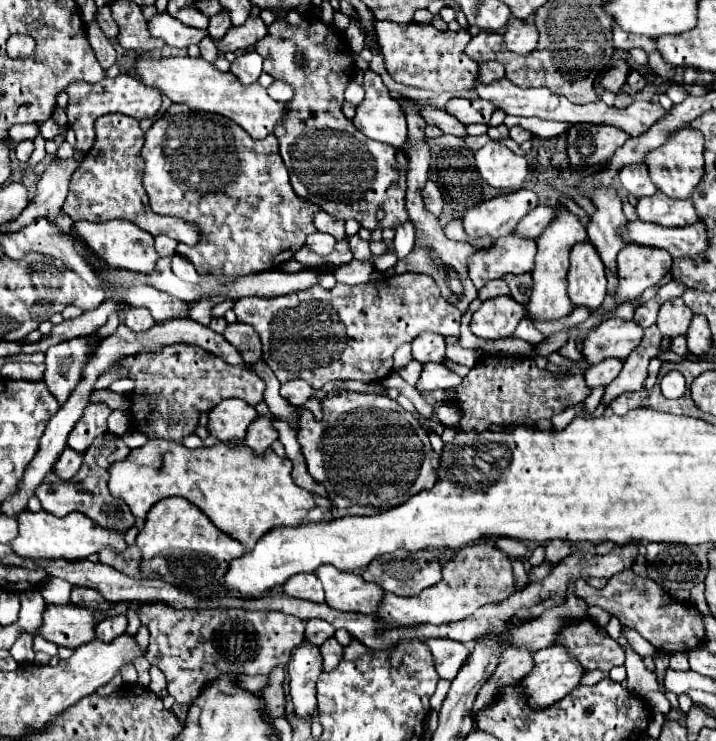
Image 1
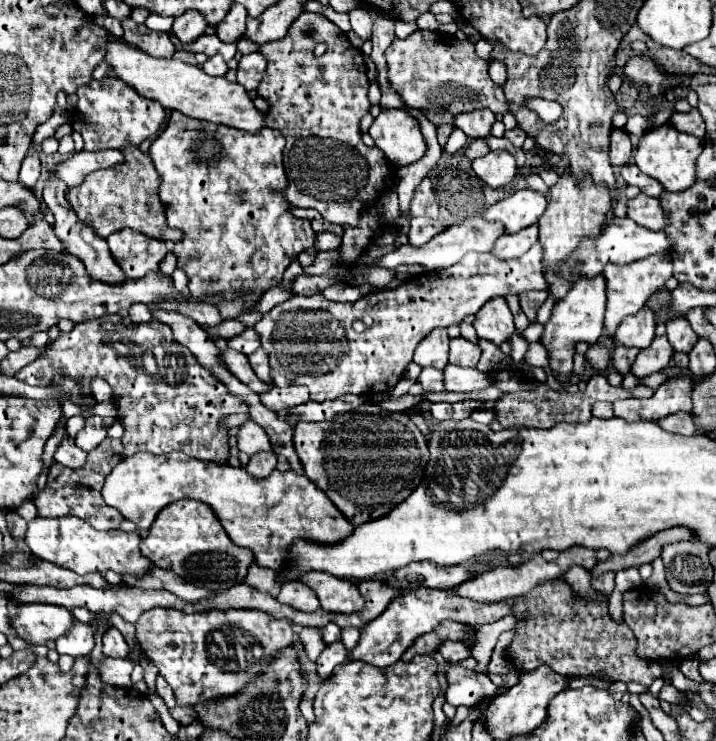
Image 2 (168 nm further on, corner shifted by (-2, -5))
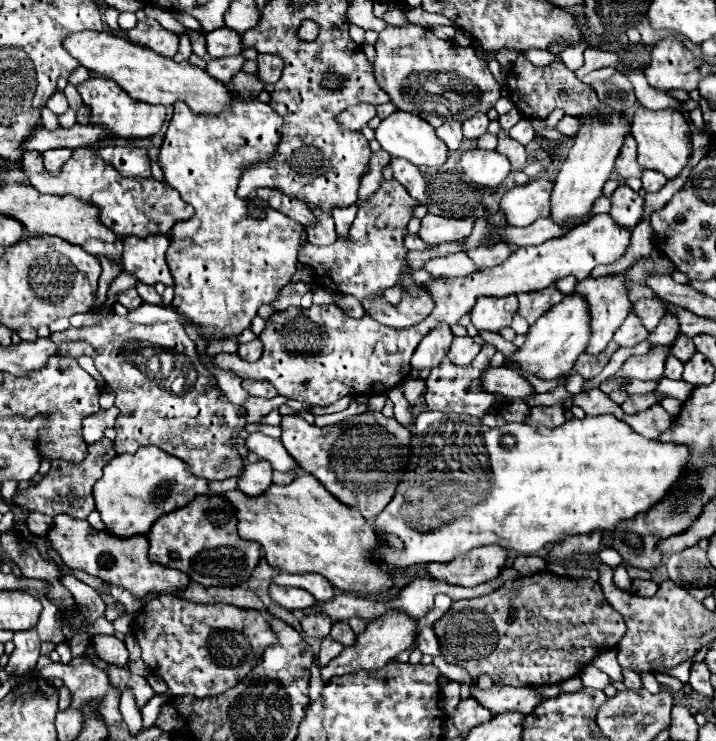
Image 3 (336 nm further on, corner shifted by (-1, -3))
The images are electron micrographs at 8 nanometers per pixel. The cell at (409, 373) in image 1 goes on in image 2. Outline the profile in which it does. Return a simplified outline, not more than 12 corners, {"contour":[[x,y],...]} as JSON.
{"contour":[[422,368],[418,384],[430,392],[444,392],[442,372]]}

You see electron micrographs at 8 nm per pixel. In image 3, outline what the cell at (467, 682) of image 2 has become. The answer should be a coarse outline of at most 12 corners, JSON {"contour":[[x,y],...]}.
{"contour":[[493,684],[469,688],[491,712],[517,710],[529,714],[541,702],[531,688]]}

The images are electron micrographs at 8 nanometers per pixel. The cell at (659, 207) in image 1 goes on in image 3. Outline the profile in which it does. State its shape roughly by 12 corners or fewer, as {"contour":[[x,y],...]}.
{"contour":[[627,184],[611,196],[611,216],[625,228],[635,228],[645,200]]}

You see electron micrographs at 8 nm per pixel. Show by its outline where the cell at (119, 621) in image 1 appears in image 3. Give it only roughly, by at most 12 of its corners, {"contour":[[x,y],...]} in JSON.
{"contour":[[97,634],[91,644],[109,664],[125,666],[127,648],[117,636]]}

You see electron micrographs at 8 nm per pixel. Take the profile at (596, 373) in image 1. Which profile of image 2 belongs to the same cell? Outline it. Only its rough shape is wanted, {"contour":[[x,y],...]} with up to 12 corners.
{"contour":[[616,346],[612,366],[620,374],[630,372],[640,350]]}

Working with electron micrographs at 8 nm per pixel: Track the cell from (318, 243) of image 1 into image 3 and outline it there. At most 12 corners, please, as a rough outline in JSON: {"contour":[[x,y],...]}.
{"contour":[[317,212],[317,224],[307,226],[307,240],[327,246],[337,240],[331,216]]}

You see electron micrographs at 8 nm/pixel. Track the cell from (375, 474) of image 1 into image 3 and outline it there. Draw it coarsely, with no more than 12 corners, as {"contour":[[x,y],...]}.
{"contour":[[283,416],[281,442],[339,502],[373,520],[411,432]]}

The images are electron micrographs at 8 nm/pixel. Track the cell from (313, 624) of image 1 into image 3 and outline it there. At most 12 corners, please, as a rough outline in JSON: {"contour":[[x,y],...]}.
{"contour":[[335,622],[331,628],[333,640],[351,646],[355,640],[347,622]]}

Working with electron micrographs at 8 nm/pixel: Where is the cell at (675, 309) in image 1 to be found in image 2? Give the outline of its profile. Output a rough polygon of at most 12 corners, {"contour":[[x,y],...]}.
{"contour":[[686,318],[668,320],[668,342],[688,354],[698,342]]}

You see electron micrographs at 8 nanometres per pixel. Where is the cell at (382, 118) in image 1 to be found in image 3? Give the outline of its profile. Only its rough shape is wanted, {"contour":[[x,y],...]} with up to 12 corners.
{"contour":[[411,112],[381,120],[375,138],[395,158],[439,168],[447,146]]}

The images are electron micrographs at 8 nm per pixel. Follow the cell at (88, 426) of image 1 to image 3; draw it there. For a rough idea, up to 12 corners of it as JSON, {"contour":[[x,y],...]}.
{"contour":[[117,408],[105,414],[91,414],[83,420],[83,438],[95,444],[103,430],[113,426]]}

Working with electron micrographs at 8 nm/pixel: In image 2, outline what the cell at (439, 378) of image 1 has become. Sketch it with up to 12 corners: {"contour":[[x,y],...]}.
{"contour":[[444,368],[450,392],[474,392],[492,384],[488,372],[476,368]]}

